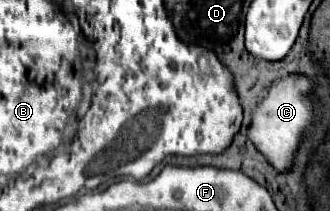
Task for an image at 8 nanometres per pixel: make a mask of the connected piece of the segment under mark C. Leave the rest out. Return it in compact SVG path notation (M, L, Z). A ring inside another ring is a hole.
M304 77L280 79L280 81L274 81L272 87L268 89L264 103L254 107L248 137L256 145L256 149L260 149L266 155L266 159L274 165L276 171L284 171L290 165L292 153L298 147L298 139L302 131L314 119L314 111L312 111L314 105L312 105L312 99L308 97L310 89L312 85Z

